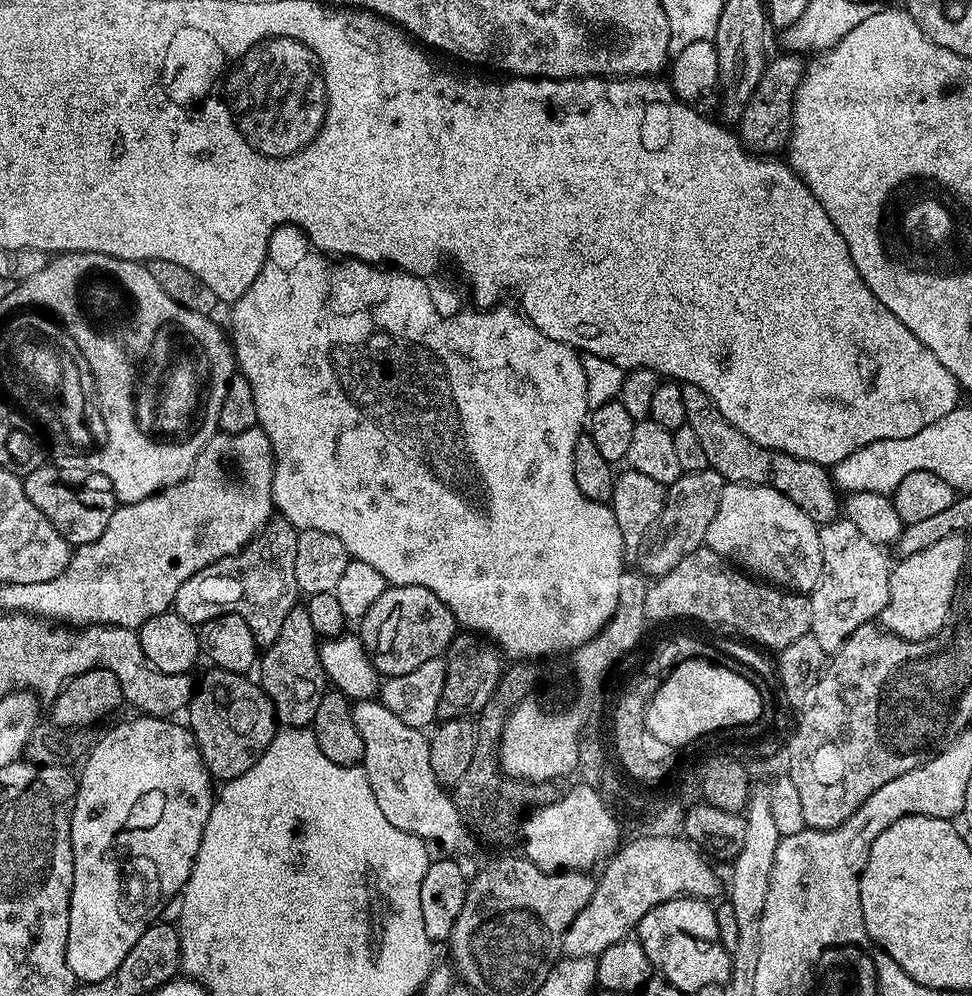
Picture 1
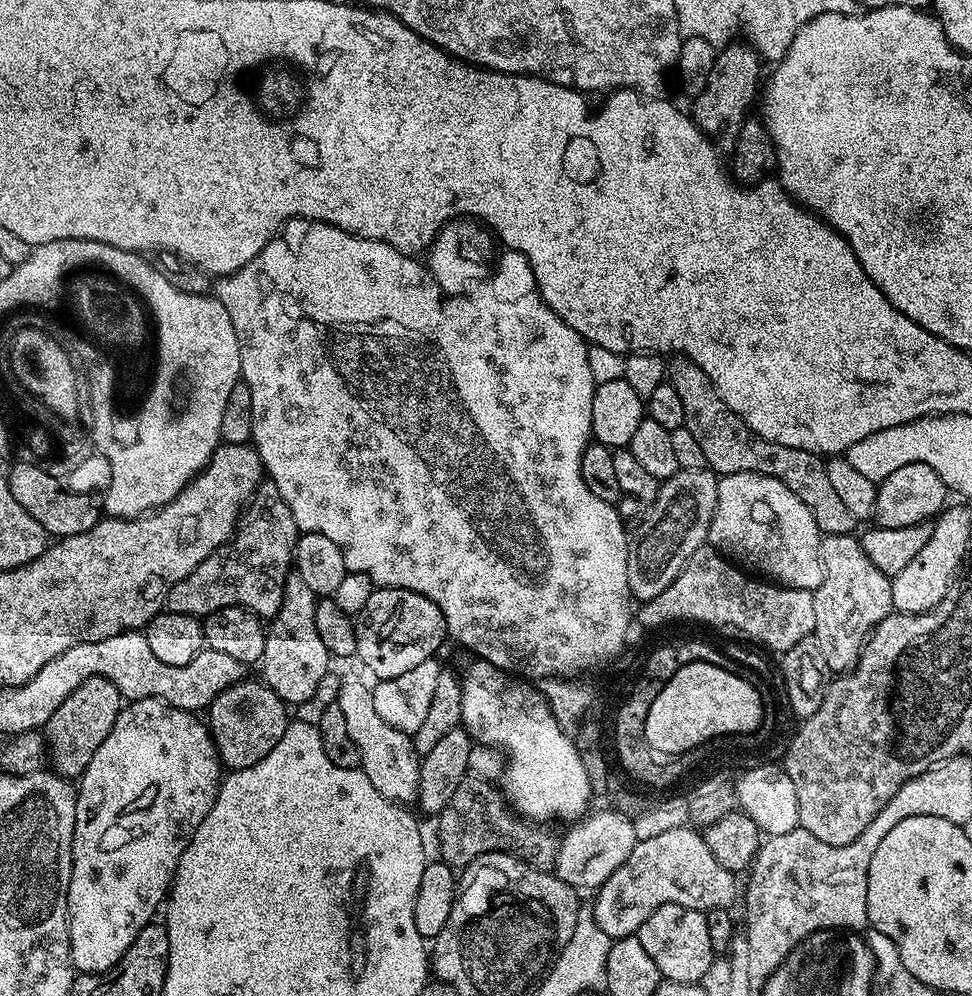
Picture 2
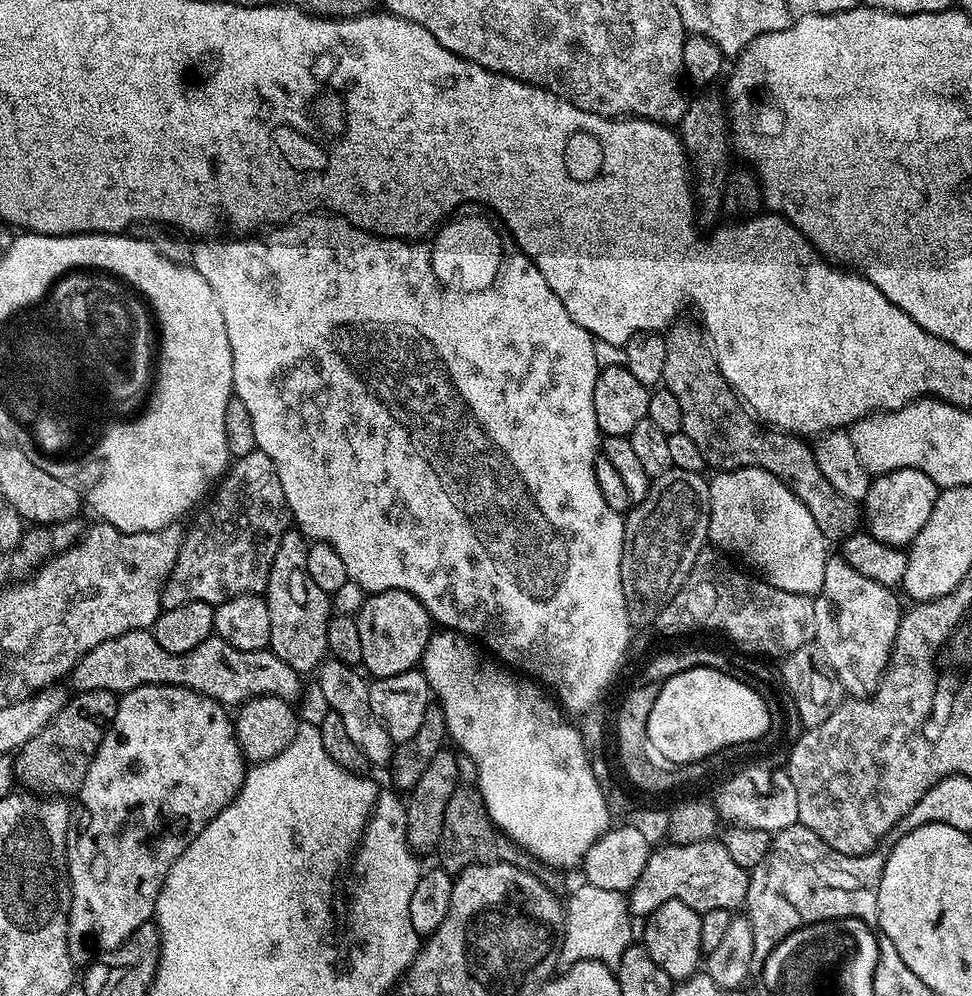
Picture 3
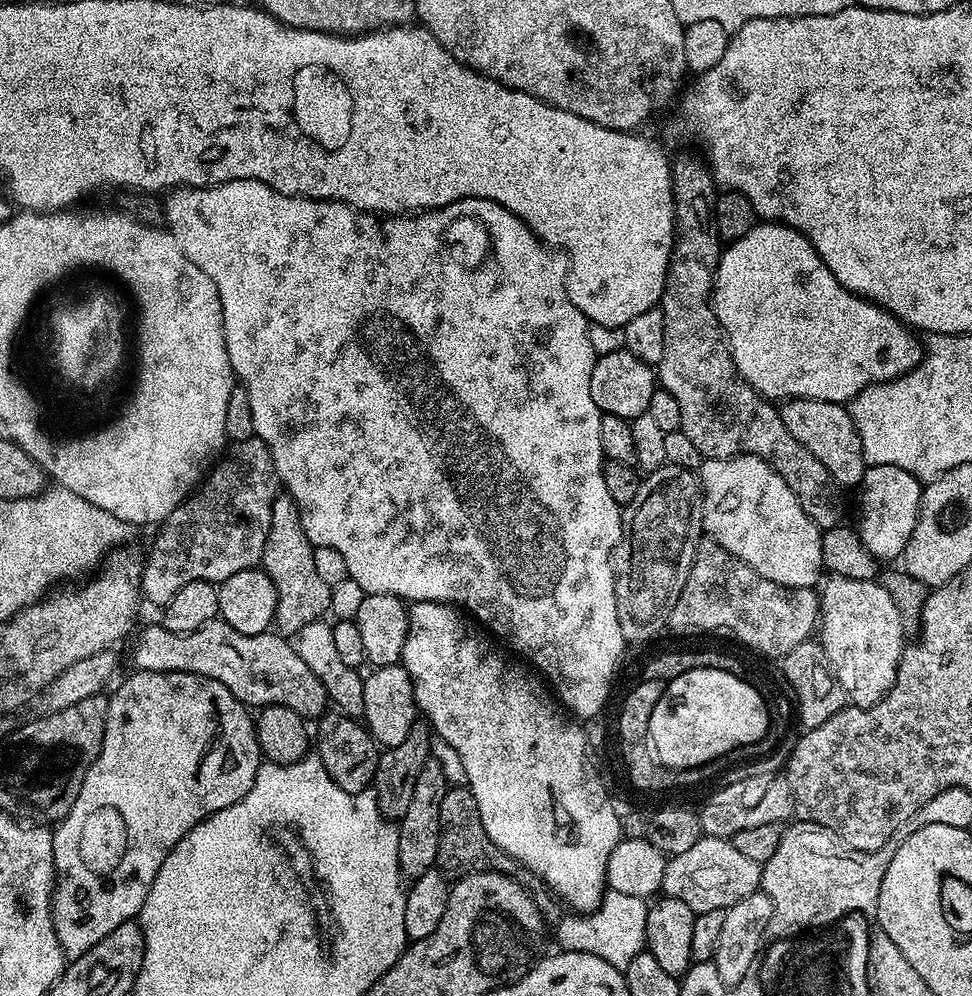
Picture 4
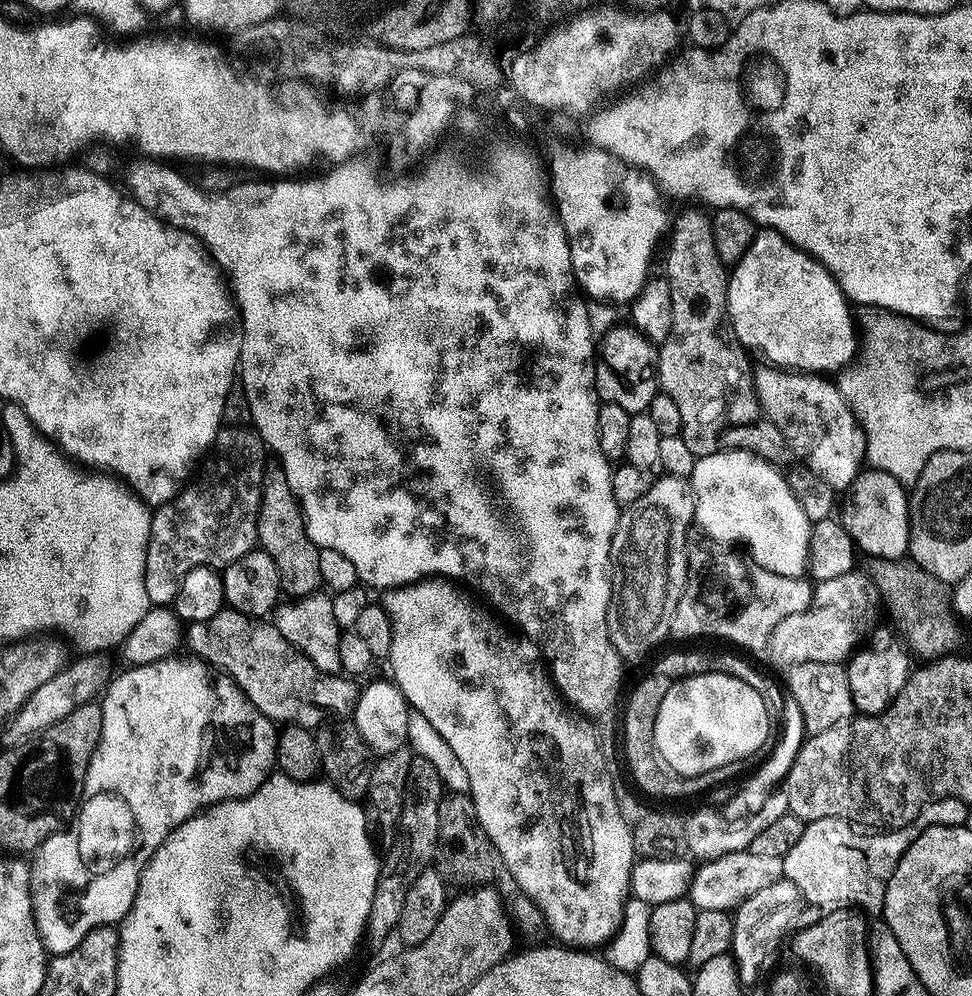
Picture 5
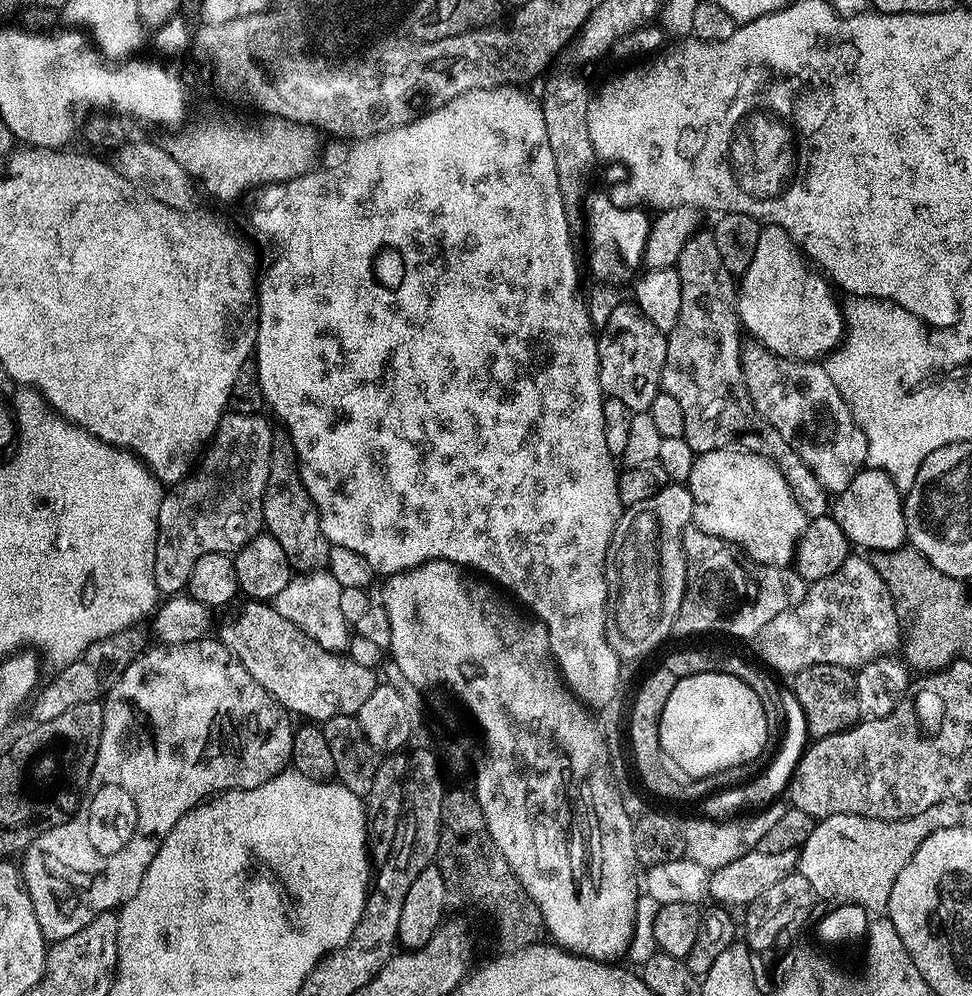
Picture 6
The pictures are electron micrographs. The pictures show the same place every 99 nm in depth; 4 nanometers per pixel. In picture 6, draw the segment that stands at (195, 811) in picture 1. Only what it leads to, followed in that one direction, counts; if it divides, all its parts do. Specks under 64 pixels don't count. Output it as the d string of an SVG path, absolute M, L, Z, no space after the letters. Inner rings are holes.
M205 638L195 640L194 642L182 642L181 644L160 644L156 648L149 647L145 654L136 657L130 666L118 677L111 681L106 695L103 697L104 717L102 718L102 734L100 735L100 749L96 755L96 761L92 767L92 776L89 778L82 795L79 797L80 805L76 808L76 816L69 815L64 823L54 826L48 832L41 832L38 836L32 838L24 848L22 856L28 860L28 878L22 882L23 887L27 888L72 888L72 896L48 896L48 900L56 900L56 906L44 906L44 892L36 892L32 898L32 908L40 918L44 920L44 928L49 928L49 941L55 942L64 936L74 934L82 930L95 916L102 912L112 912L119 909L130 897L138 890L150 862L158 854L166 834L174 830L174 826L184 817L192 808L198 804L203 804L206 799L204 788L216 788L212 790L227 790L230 788L253 788L262 786L270 782L280 772L289 767L292 758L292 733L294 724L291 724L289 713L276 703L269 692L262 690L254 678L243 666L240 665L240 659L233 656L232 651L225 644L220 643L216 638Z

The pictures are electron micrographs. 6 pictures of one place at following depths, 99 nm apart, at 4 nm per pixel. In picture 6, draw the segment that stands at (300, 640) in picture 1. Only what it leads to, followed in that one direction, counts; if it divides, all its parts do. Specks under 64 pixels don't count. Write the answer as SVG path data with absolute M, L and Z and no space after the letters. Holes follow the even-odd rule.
M283 430L273 431L272 453L270 454L270 474L266 478L266 490L262 498L262 514L264 515L264 528L267 535L278 538L278 546L286 550L286 558L296 570L320 570L328 563L327 540L322 538L320 531L320 516L316 513L314 502L306 490L306 486L300 477L300 461L296 458L296 448L292 445L292 439Z

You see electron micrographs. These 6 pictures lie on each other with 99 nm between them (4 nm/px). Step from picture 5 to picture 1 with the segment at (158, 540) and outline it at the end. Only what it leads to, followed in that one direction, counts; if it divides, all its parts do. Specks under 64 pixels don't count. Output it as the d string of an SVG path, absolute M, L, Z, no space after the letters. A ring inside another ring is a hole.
M273 518L241 552L215 560L182 582L182 586L178 586L174 610L194 626L222 614L238 614L246 618L257 645L273 644L278 634L282 634L286 614L297 607L296 596L301 595L298 578L294 578L297 554L298 530L283 518Z

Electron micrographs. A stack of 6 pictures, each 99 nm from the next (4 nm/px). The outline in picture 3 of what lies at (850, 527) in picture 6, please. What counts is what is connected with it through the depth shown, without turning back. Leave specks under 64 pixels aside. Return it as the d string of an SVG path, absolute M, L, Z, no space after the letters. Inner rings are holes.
M899 468L893 472L881 472L868 485L868 493L862 501L862 520L866 530L878 542L886 542L895 548L911 545L913 538L926 526L930 510L934 510L937 494L936 483L922 470Z

